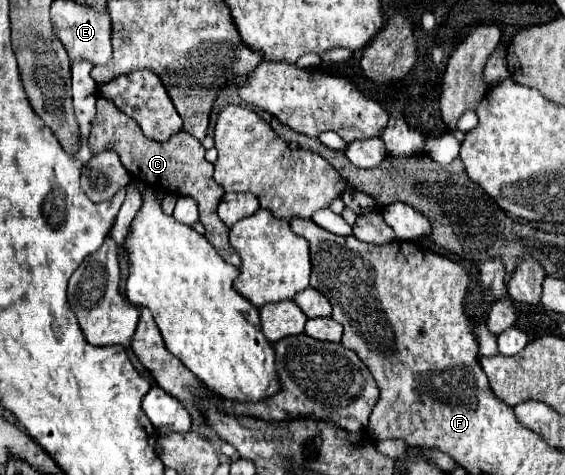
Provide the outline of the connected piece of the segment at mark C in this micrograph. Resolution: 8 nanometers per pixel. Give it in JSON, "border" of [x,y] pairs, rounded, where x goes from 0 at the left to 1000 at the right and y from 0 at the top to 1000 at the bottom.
{"border":[[[175,202],[172,206],[172,244],[165,253],[158,303],[161,303],[161,316],[204,316],[214,333],[214,345],[225,354],[225,362],[232,366],[235,379],[246,379],[250,387],[260,387],[271,400],[285,396],[310,413],[345,417],[352,429],[352,446],[356,446],[356,472],[363,476],[363,501],[384,522],[384,531],[391,535],[391,543],[402,556],[412,556],[419,564],[427,560],[423,535],[405,514],[405,480],[402,476],[412,476],[419,463],[451,451],[451,442],[458,438],[458,421],[448,408],[398,408],[398,400],[377,379],[377,345],[370,345],[363,337],[363,312],[356,307],[356,299],[349,291],[342,291],[335,278],[320,274],[320,278],[306,282],[306,291],[299,291],[296,299],[260,295],[260,286],[250,278],[246,261],[232,244],[221,244],[196,211]]]}

